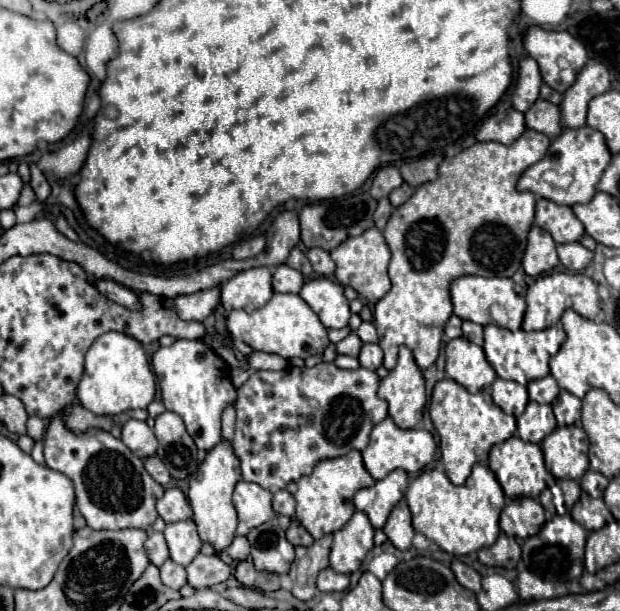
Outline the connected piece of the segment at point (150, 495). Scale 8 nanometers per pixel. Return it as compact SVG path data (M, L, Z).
M54 415L50 419L50 425L44 435L44 457L46 465L66 477L72 479L74 489L76 489L76 507L86 519L88 527L92 529L124 529L124 527L134 527L142 531L150 531L152 523L156 521L156 501L160 495L164 495L164 487L158 485L144 469L142 459L136 457L124 443L116 437L112 437L104 429L88 429L84 433L74 433L72 429L66 427L62 415Z

